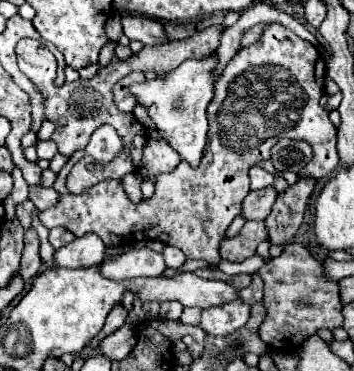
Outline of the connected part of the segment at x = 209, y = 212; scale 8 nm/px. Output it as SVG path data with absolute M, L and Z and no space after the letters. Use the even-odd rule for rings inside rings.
M268 25L262 37L254 45L238 51L234 59L226 65L226 69L222 69L222 75L218 75L216 79L216 93L208 107L208 143L198 167L190 167L190 163L182 161L172 171L172 175L160 175L156 179L156 191L150 199L144 199L136 205L136 203L130 203L120 181L112 181L112 179L102 181L82 191L80 195L72 195L66 189L66 177L72 165L78 159L82 159L82 151L78 151L68 159L68 163L58 173L54 189L58 191L60 199L56 207L50 207L40 213L42 225L48 229L66 227L76 237L82 237L86 233L96 233L106 245L126 245L130 241L140 241L142 237L160 239L166 245L174 245L182 249L186 259L206 259L208 263L216 265L220 259L218 255L220 239L224 231L228 229L230 221L240 213L242 199L250 191L248 169L260 161L270 159L270 147L278 139L282 137L304 139L312 145L314 157L299 173L300 177L312 175L314 179L320 179L338 167L336 127L330 123L328 111L322 109L320 105L320 97L324 95L324 75L326 75L326 63L322 61L314 45L302 41L298 35L294 35L282 25Z

